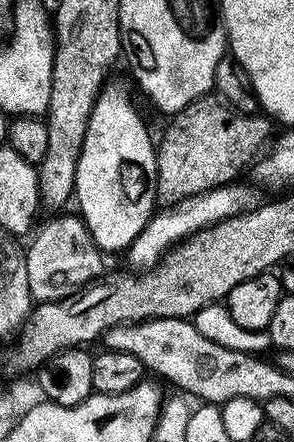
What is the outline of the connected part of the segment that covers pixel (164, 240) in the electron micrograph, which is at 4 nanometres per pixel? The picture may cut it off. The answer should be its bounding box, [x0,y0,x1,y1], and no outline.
[125,182,261,270]

